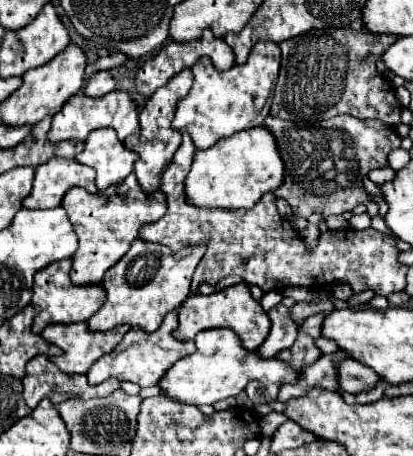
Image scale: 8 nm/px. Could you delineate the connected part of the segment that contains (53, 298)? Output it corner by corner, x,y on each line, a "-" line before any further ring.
61,260
49,264
45,270
37,272
35,286
33,286
33,306
39,306
41,312
37,314
33,322
33,332
41,334
41,330
49,324
73,324
73,322
87,322
105,302
105,290
101,284
97,286
73,286
69,280
71,272
71,260

